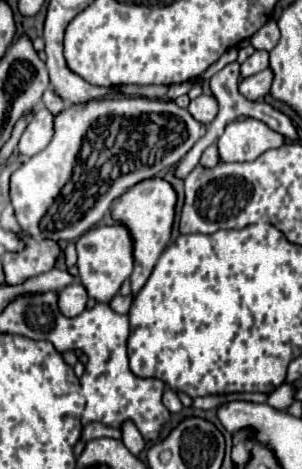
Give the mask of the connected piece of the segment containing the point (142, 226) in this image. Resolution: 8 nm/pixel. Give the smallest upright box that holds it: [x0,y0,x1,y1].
[110,178,178,294]

